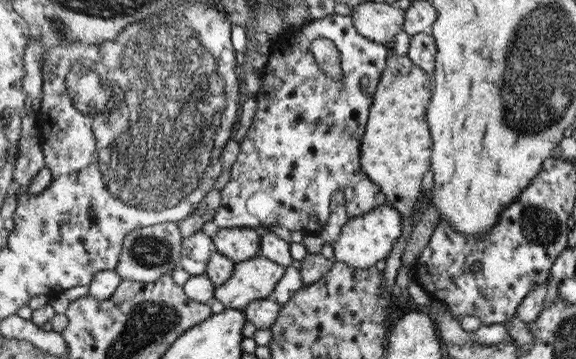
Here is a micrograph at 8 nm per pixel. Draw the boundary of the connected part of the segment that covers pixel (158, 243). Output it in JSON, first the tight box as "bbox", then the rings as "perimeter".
{"bbox":[117,222,183,282],"perimeter":[[[176,222],[134,229],[134,232],[128,234],[124,241],[124,252],[117,271],[124,279],[136,282],[154,282],[164,273],[171,272],[180,266],[182,239],[183,236]]]}

